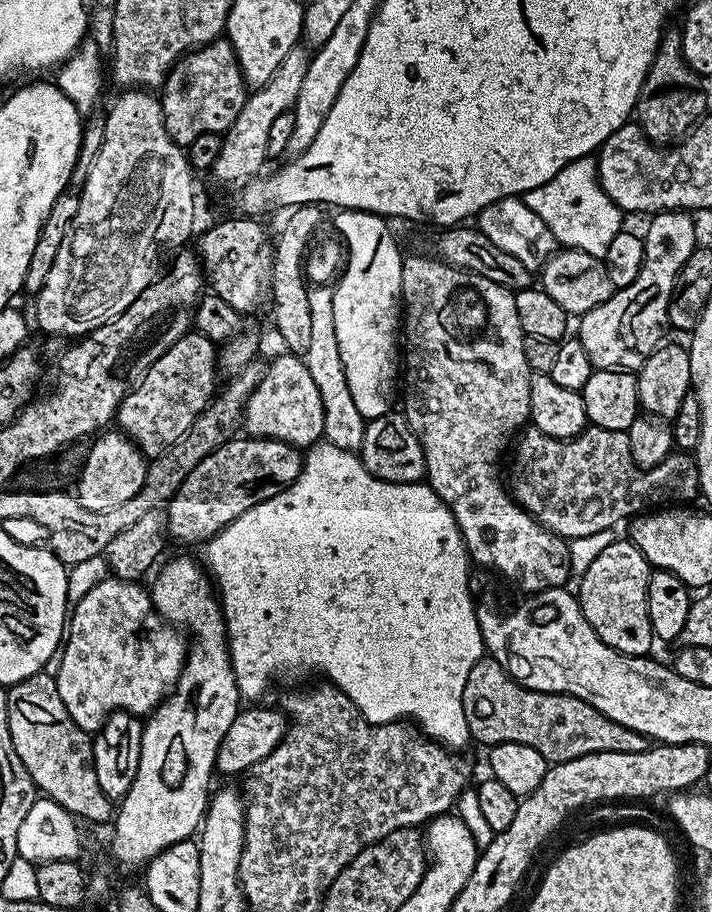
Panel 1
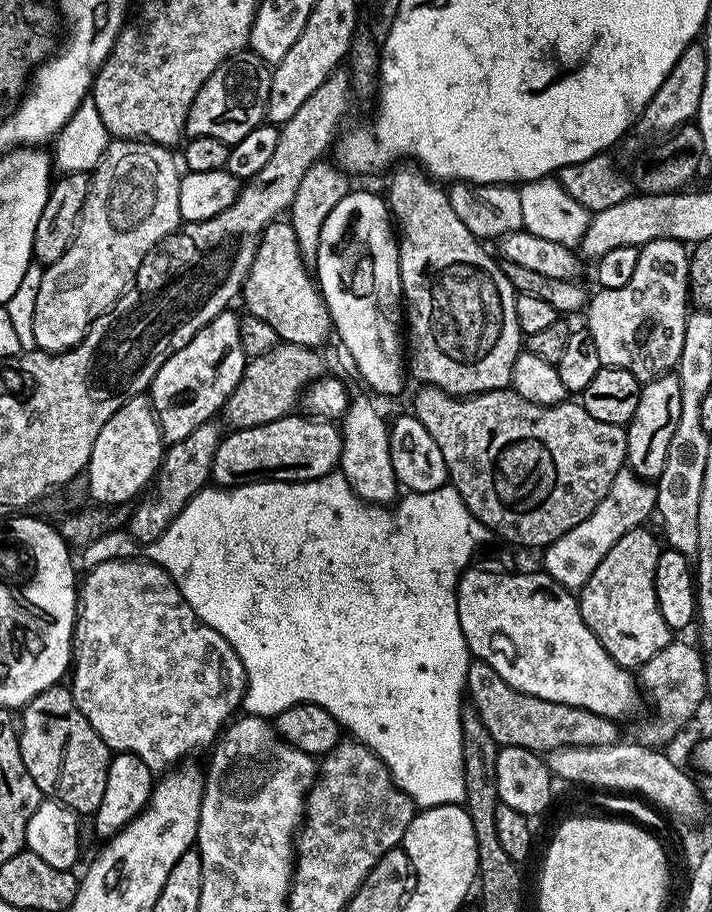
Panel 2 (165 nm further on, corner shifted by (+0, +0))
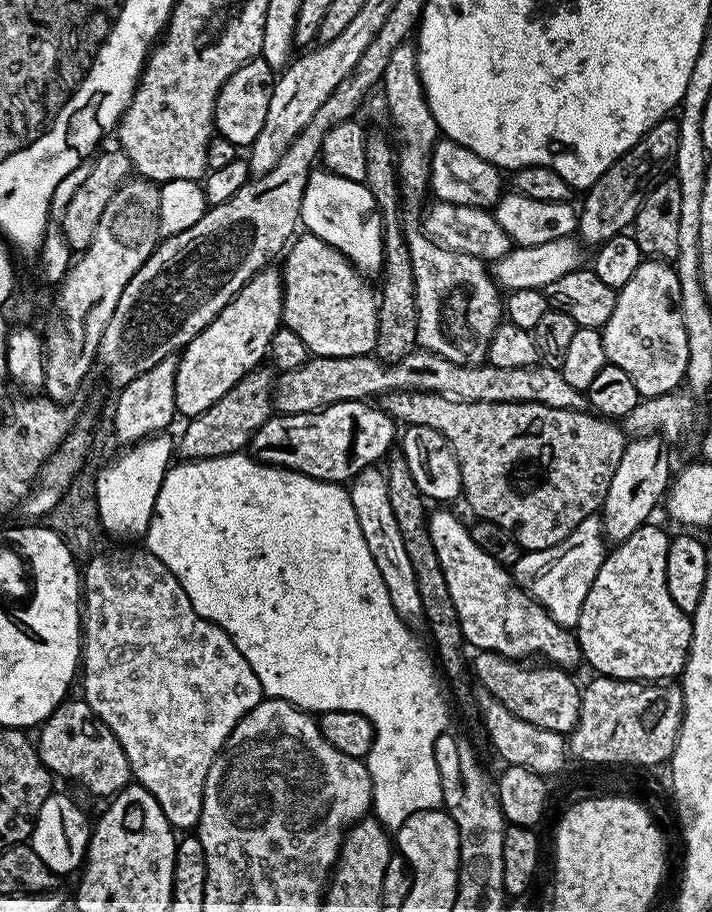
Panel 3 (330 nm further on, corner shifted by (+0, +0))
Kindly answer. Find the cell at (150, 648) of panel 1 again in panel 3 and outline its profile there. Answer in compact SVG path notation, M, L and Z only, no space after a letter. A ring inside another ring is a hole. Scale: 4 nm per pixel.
M152 552L95 556L82 572L82 699L118 738L130 762L132 780L154 794L173 829L195 829L204 805L206 774L214 758L234 726L262 699L258 674L250 670L250 662L218 625L196 613L178 578Z

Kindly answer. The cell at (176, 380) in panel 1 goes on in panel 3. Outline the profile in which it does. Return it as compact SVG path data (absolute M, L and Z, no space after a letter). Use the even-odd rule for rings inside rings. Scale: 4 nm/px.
M265 267L251 276L238 294L179 353L174 402L181 417L201 416L226 390L268 356L274 334L282 326L284 285L279 271Z

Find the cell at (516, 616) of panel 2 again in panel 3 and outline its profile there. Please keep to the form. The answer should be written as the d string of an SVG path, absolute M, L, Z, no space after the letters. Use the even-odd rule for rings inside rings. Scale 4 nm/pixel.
M433 511L427 519L430 539L445 574L461 632L465 641L473 644L473 649L497 652L521 662L541 656L544 659L541 661L565 670L572 670L576 663L581 663L580 643L575 635L554 622L538 601L523 592L505 565L478 550L478 542L474 542L467 523L464 525L452 512Z

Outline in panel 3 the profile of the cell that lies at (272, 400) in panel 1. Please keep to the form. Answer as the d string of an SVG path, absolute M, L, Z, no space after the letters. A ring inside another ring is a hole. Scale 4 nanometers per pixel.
M394 390L393 392L383 392L378 397L378 407L387 416L399 422L401 425L417 424L418 426L430 426L434 430L441 432L450 442L454 454L458 458L458 466L462 470L462 493L463 499L468 499L468 504L472 507L473 517L489 520L498 526L502 526L520 544L521 549L529 552L541 552L547 548L552 548L558 542L562 542L582 522L587 516L595 516L601 511L608 483L614 478L614 470L624 453L626 436L619 427L616 428L611 419L601 418L599 415L591 414L589 411L571 412L561 408L547 408L541 404L503 404L502 402L458 402L445 396L439 396L433 392L411 392L410 390Z

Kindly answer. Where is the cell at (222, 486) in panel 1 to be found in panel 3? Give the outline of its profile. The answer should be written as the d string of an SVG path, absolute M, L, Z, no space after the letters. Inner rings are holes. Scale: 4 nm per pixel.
M351 400L350 402L338 402L334 406L326 406L317 412L307 412L306 414L274 414L269 418L261 428L252 435L252 443L250 445L250 455L252 459L260 461L261 464L270 464L273 468L288 468L291 472L301 472L303 476L309 476L315 480L330 480L333 484L344 484L351 481L353 476L357 476L362 470L379 465L381 461L387 457L388 453L393 451L394 443L398 440L398 424L392 417L387 416L385 412L375 403L365 402L363 400Z

